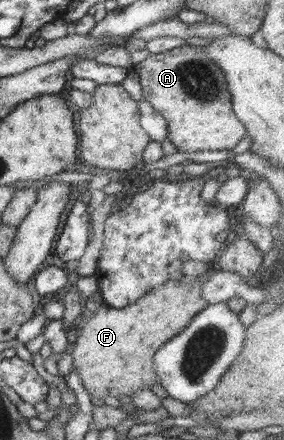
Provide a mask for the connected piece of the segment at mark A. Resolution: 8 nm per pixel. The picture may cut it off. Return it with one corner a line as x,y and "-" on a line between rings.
182,46
165,52
150,54
143,61
132,65
131,69
140,78
142,99
151,105
167,120
167,137
182,151
223,151
233,149
247,134
247,128
232,110
228,84
221,67
207,57
205,49
199,46

